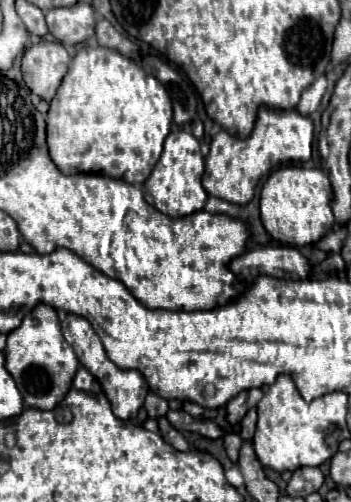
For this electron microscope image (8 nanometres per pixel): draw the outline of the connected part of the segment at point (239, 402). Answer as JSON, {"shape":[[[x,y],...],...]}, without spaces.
{"shape":[[[244,390],[242,394],[238,394],[236,398],[230,400],[230,404],[226,406],[226,410],[228,410],[228,422],[230,422],[230,424],[240,422],[242,416],[248,412],[248,404],[246,404],[246,400],[248,400],[248,392],[246,392],[246,390]]]}

